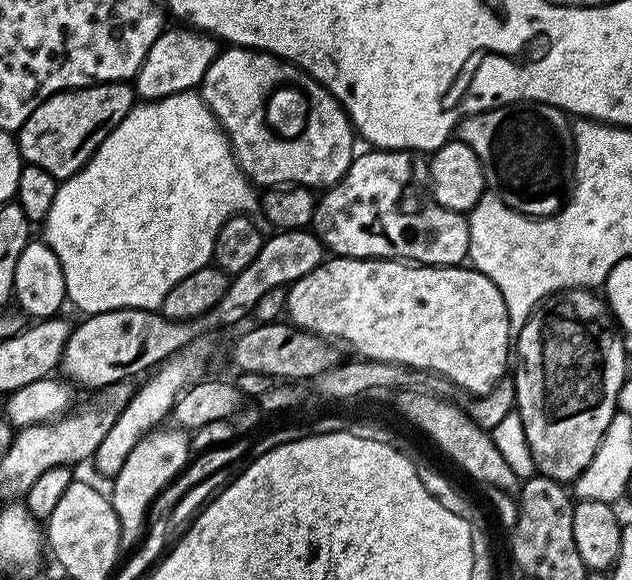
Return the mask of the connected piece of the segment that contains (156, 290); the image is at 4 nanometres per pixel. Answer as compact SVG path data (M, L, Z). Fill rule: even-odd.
M198 90L182 91L166 95L160 99L148 99L136 102L129 114L123 118L121 125L117 125L101 141L101 145L89 157L89 161L73 177L62 180L57 189L57 197L53 197L53 205L49 208L49 213L43 218L41 224L41 239L47 243L49 249L56 253L57 259L64 270L65 289L67 290L66 302L83 311L84 316L105 313L106 311L116 311L117 309L145 309L146 311L159 311L163 306L165 297L169 297L169 289L177 285L177 281L185 281L189 273L197 273L197 269L208 266L215 258L215 242L221 233L221 225L229 221L231 216L242 213L248 217L254 217L255 223L261 227L268 226L267 218L260 213L261 199L257 194L256 184L248 179L246 173L239 168L239 163L235 160L235 154L227 141L227 136L223 134L222 127L215 120L215 114L207 108L202 94Z

